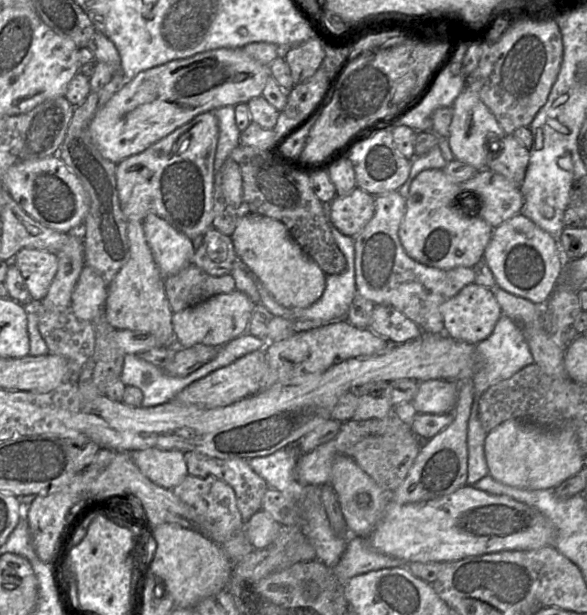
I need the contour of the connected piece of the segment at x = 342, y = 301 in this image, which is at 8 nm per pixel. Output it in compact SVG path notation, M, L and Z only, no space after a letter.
M331 201L322 203L326 222L329 226L331 234L338 245L339 249L344 254L347 267L340 274L327 274L326 286L322 296L312 305L305 308L287 308L277 303L272 295L266 290L261 281L252 273L252 278L255 280L258 292L260 294L260 303L265 306L274 317L283 317L294 321L323 321L333 322L346 317L349 307L357 293L355 281L355 242L354 238L341 233L332 223L331 220Z

